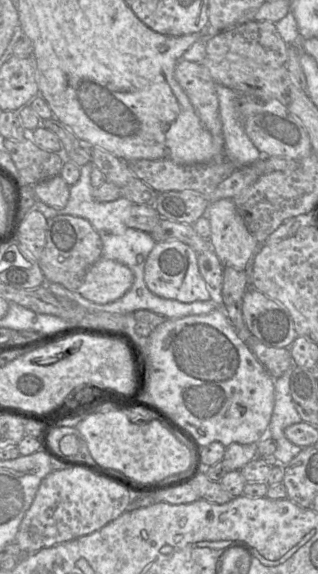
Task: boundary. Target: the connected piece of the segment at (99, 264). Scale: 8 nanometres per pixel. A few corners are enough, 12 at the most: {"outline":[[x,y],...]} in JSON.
{"outline":[[101,257],[77,292],[93,303],[121,298],[133,281],[126,265]]}

